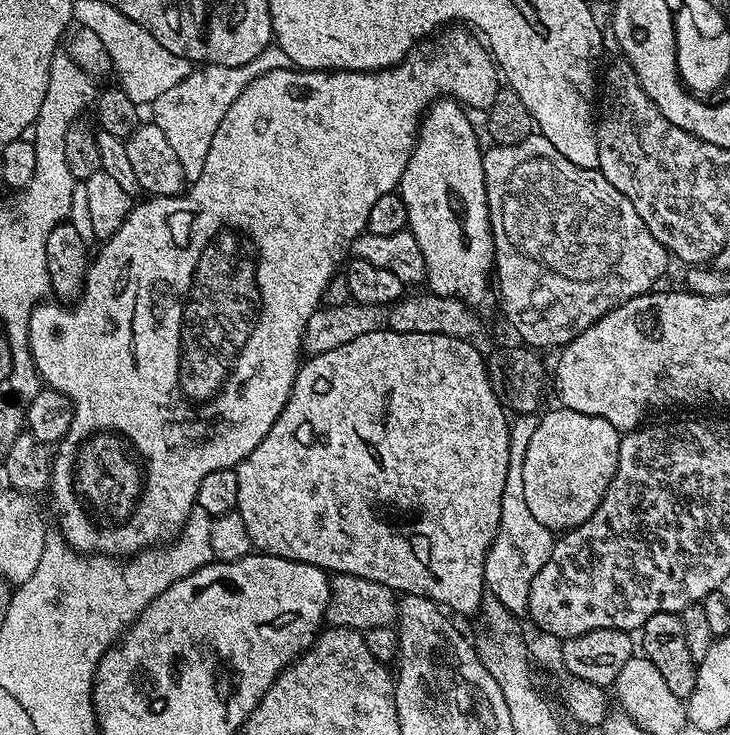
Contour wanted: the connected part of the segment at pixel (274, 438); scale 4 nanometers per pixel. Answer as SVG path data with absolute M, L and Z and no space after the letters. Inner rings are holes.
M381 330L362 334L362 338L354 338L354 342L338 346L338 350L308 356L296 371L290 398L282 414L278 414L274 426L270 426L270 434L266 434L266 438L262 438L262 442L258 442L258 446L254 446L246 459L235 467L238 478L235 511L239 512L246 526L246 534L250 534L253 549L266 556L318 566L329 574L341 572L370 578L370 582L382 582L382 586L397 594L430 598L449 613L472 616L476 612L477 615L486 599L484 563L498 530L510 463L510 420L492 389L485 353L480 353L476 346L471 340L450 338L446 334L406 334Z

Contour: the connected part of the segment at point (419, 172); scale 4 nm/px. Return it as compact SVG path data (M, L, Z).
M451 98L438 99L428 107L398 191L402 202L406 202L407 231L414 234L414 242L418 242L426 262L427 287L440 296L456 296L469 308L480 310L483 304L491 302L494 293L494 261L498 245L492 241L493 217L492 220L488 217L490 197L484 185L484 152L467 115L464 105Z

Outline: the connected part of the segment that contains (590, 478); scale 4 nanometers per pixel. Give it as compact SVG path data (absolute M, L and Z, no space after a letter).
M563 406L542 414L524 456L524 499L535 519L553 532L577 528L594 514L617 472L621 433L596 415L579 414Z

